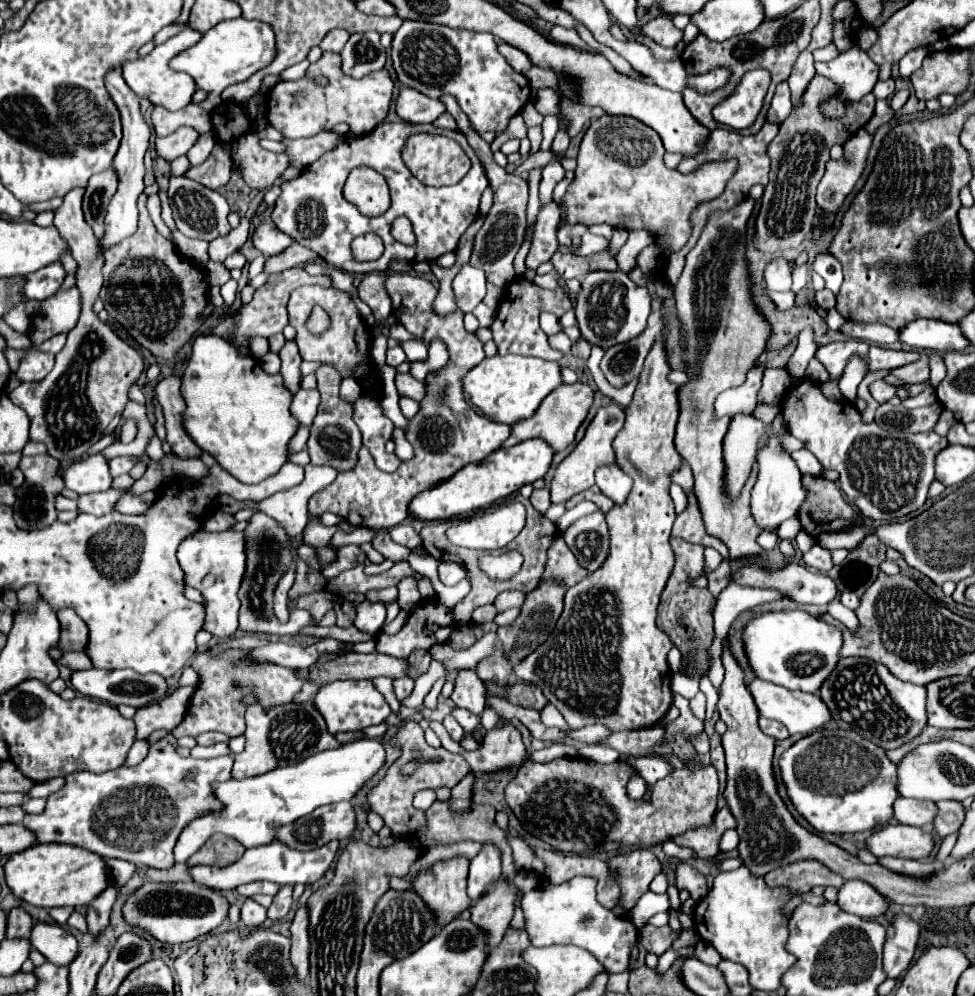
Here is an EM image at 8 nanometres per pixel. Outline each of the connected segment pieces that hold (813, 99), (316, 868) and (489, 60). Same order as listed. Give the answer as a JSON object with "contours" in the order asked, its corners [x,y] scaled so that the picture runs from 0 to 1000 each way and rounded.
{"contours":[[[[835,76],[831,82],[825,104],[800,124],[798,137],[788,147],[788,157],[792,161],[790,183],[784,189],[782,209],[775,221],[775,247],[784,255],[796,255],[806,249],[821,247],[833,233],[833,219],[837,217],[837,187],[845,175],[845,167],[851,161],[851,149],[859,143],[868,143],[880,129],[886,129],[896,116],[896,94],[888,94],[882,102],[874,102],[864,120],[847,120],[839,104],[845,96],[851,96],[857,86],[845,78]]],[[[341,843],[336,845],[334,849],[330,851],[324,851],[324,853],[318,853],[318,855],[306,855],[306,853],[299,853],[287,845],[277,845],[273,849],[265,849],[265,851],[256,851],[250,855],[250,859],[246,863],[242,863],[240,867],[236,869],[209,869],[209,867],[203,867],[203,869],[193,869],[193,878],[197,880],[199,886],[215,892],[215,894],[242,894],[246,888],[254,888],[254,886],[261,885],[275,885],[283,888],[316,888],[316,886],[324,886],[326,882],[332,880],[332,876],[338,871],[341,863],[345,861],[345,855],[347,855],[347,843]]],[[[414,20],[404,34],[400,56],[412,86],[427,88],[441,98],[451,98],[453,92],[468,96],[490,135],[517,133],[523,118],[529,116],[546,96],[542,78],[519,64],[517,56],[509,50],[505,34],[462,30],[459,26],[433,20]]]]}

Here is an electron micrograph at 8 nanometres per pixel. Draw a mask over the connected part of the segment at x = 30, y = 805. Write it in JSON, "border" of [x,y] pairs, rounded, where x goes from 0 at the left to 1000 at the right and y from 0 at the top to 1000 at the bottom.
{"border":[[[29,801],[25,807],[23,807],[23,811],[29,815],[29,817],[43,817],[45,815],[45,807],[47,807],[47,803],[45,801]]]}

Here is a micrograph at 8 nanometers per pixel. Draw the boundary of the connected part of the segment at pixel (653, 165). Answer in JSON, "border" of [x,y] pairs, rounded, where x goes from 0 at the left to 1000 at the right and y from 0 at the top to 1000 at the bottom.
{"border":[[[617,116],[617,118],[609,120],[609,122],[605,124],[605,129],[599,133],[599,139],[597,139],[597,145],[595,145],[595,151],[593,151],[593,169],[591,169],[591,173],[589,173],[589,181],[587,181],[587,185],[583,187],[576,203],[572,205],[572,207],[574,207],[574,215],[576,215],[576,223],[578,223],[578,225],[599,225],[599,227],[626,225],[628,229],[636,229],[636,231],[656,231],[656,229],[661,229],[661,231],[665,231],[665,233],[669,233],[669,235],[677,235],[679,231],[683,231],[683,235],[691,235],[691,243],[683,243],[683,245],[687,245],[687,249],[691,249],[691,253],[697,251],[697,249],[706,243],[706,239],[708,239],[708,223],[706,223],[708,213],[710,213],[718,203],[730,201],[730,199],[734,199],[734,197],[738,197],[738,195],[743,193],[743,187],[745,187],[747,179],[749,179],[749,177],[753,175],[753,171],[755,171],[755,163],[749,161],[749,163],[722,165],[714,175],[702,177],[702,175],[697,175],[695,171],[685,171],[685,169],[681,167],[681,163],[679,163],[679,157],[681,157],[681,147],[679,147],[679,143],[677,143],[677,137],[675,137],[669,129],[661,127],[656,120],[650,120],[650,118],[646,118],[646,116]]]}

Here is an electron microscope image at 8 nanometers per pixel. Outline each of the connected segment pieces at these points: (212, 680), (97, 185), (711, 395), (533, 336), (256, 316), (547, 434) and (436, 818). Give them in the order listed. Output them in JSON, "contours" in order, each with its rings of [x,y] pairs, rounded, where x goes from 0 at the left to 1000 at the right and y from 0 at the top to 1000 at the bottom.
{"contours":[[[[234,653],[224,661],[217,661],[213,655],[205,655],[199,659],[197,671],[205,675],[205,687],[195,703],[191,721],[176,733],[178,741],[203,739],[215,733],[224,733],[234,739],[246,739],[250,737],[250,713],[252,713],[250,707],[246,707],[246,703],[252,697],[265,697],[265,705],[269,709],[285,709],[297,705],[302,697],[310,691],[312,683],[306,683],[302,679],[302,673],[283,667],[258,667],[250,663],[252,657],[254,653]]],[[[115,167],[103,175],[96,175],[88,187],[84,209],[86,209],[88,223],[94,227],[98,237],[105,237],[107,233],[109,209],[111,203],[115,201],[115,195],[119,195],[119,187],[121,187],[121,179]]],[[[773,199],[749,211],[732,211],[720,229],[714,247],[704,257],[704,267],[693,283],[693,309],[699,335],[699,365],[706,384],[697,388],[697,420],[693,426],[693,452],[712,474],[712,496],[718,504],[724,534],[749,550],[749,560],[775,558],[779,528],[769,514],[769,492],[775,484],[775,464],[763,492],[755,500],[743,496],[743,436],[751,418],[736,420],[730,412],[734,398],[763,386],[765,373],[784,353],[792,327],[771,297],[771,277],[765,259],[767,221]]],[[[539,279],[535,281],[527,281],[521,289],[519,295],[513,303],[513,309],[509,313],[509,321],[505,325],[505,333],[507,333],[507,343],[511,345],[511,355],[533,355],[533,357],[550,357],[550,359],[558,359],[558,361],[566,361],[572,363],[578,355],[564,349],[562,345],[562,337],[558,335],[558,331],[552,325],[552,315],[554,309],[558,307],[558,311],[568,313],[570,317],[576,317],[578,313],[583,313],[587,309],[587,303],[581,299],[581,295],[576,293],[576,289],[566,291],[558,291],[552,287],[546,287]]],[[[299,269],[299,271],[293,271],[291,275],[283,275],[279,277],[269,289],[265,289],[261,293],[261,301],[254,303],[254,305],[248,305],[238,317],[230,319],[222,329],[219,329],[219,335],[224,339],[230,339],[234,343],[238,343],[242,349],[256,349],[256,339],[261,337],[279,337],[279,335],[285,335],[289,333],[289,329],[295,325],[295,313],[293,313],[293,305],[295,305],[295,299],[297,299],[297,293],[302,289],[306,289],[308,285],[332,285],[332,287],[338,287],[338,279],[336,277],[318,277],[314,275],[314,281],[310,279],[312,275],[308,275],[306,269]]],[[[591,384],[587,388],[581,388],[581,386],[572,388],[566,396],[562,396],[562,400],[558,400],[558,404],[554,406],[554,412],[550,412],[546,420],[537,420],[537,424],[529,424],[529,428],[525,428],[525,434],[515,448],[523,450],[544,440],[556,440],[558,444],[562,444],[562,448],[566,448],[568,454],[578,452],[589,442],[593,428],[597,426],[597,422],[603,416],[603,410],[607,408],[607,402],[609,402],[609,392],[603,386]]],[[[447,803],[439,813],[437,813],[437,823],[439,823],[439,845],[451,843],[451,845],[471,845],[472,843],[486,843],[493,847],[506,847],[511,850],[515,857],[515,880],[517,884],[525,886],[529,880],[529,869],[525,863],[525,851],[521,849],[519,836],[512,831],[508,825],[509,813],[503,808],[491,808],[485,806],[482,813],[478,815],[466,815],[462,811],[462,803]]]]}

